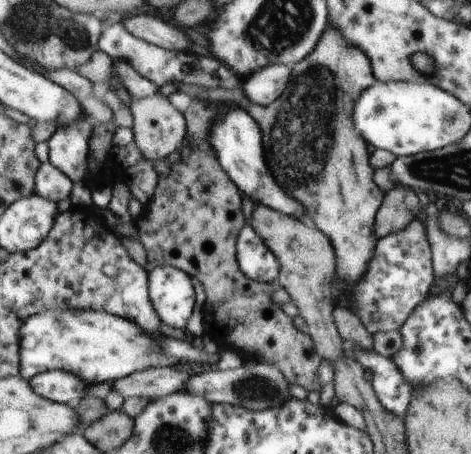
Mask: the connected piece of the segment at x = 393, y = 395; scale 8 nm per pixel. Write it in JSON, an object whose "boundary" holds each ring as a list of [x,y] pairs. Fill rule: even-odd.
{"boundary":[[[353,349],[353,357],[364,370],[372,372],[370,382],[377,400],[382,407],[389,412],[395,413],[403,420],[406,411],[412,384],[403,376],[399,367],[388,358],[378,355],[375,351],[362,351]]]}

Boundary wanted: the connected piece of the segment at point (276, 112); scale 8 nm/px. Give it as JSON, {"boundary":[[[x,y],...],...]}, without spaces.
{"boundary":[[[328,25],[327,30],[321,35],[316,50],[309,55],[307,60],[294,64],[291,80],[283,96],[269,106],[260,106],[246,100],[241,88],[204,88],[192,84],[176,84],[175,92],[198,98],[201,94],[208,100],[225,101],[234,103],[255,116],[265,132],[265,154],[268,165],[276,177],[277,182],[289,193],[301,200],[307,208],[307,214],[315,220],[319,227],[331,240],[336,250],[336,272],[346,286],[337,294],[337,303],[343,304],[353,310],[353,290],[367,272],[369,258],[373,256],[376,238],[373,236],[373,216],[381,204],[383,191],[379,190],[371,176],[373,170],[369,166],[369,152],[360,133],[353,124],[353,102],[367,87],[375,82],[371,61],[360,48],[355,48],[342,33],[339,27]]]}

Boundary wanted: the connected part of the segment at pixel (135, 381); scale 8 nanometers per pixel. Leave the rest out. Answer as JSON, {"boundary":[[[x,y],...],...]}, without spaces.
{"boundary":[[[157,367],[139,371],[124,379],[116,380],[112,390],[117,391],[125,400],[130,398],[160,399],[186,388],[192,376],[177,368]]]}

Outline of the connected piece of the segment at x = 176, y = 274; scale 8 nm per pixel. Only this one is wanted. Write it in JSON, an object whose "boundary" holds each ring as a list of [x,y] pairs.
{"boundary":[[[165,265],[149,270],[150,292],[162,322],[181,328],[189,324],[195,312],[195,286],[191,275],[180,268]]]}

